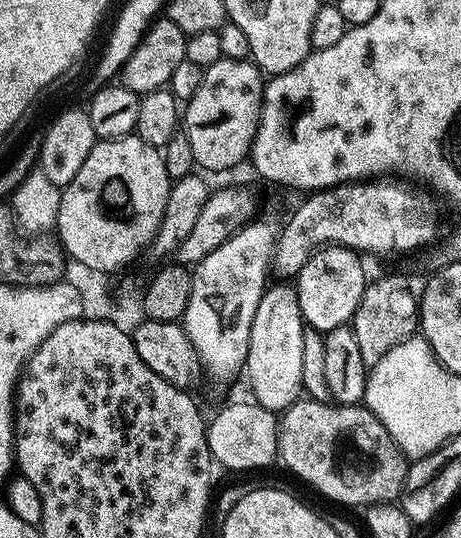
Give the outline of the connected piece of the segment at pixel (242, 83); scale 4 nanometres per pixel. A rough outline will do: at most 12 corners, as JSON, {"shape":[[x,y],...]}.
{"shape":[[223,58],[185,101],[197,167],[234,168],[262,121],[264,72]]}

